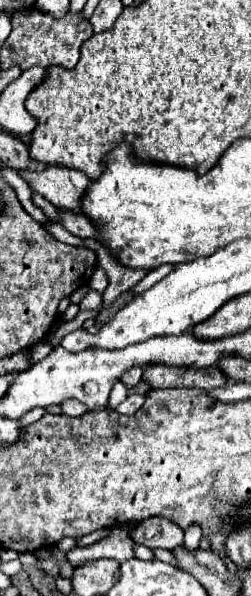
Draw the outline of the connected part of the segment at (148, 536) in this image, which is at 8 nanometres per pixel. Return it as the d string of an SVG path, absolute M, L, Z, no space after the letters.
M147 518L135 530L131 530L131 538L133 542L149 548L173 550L175 546L183 544L183 530L167 518Z

